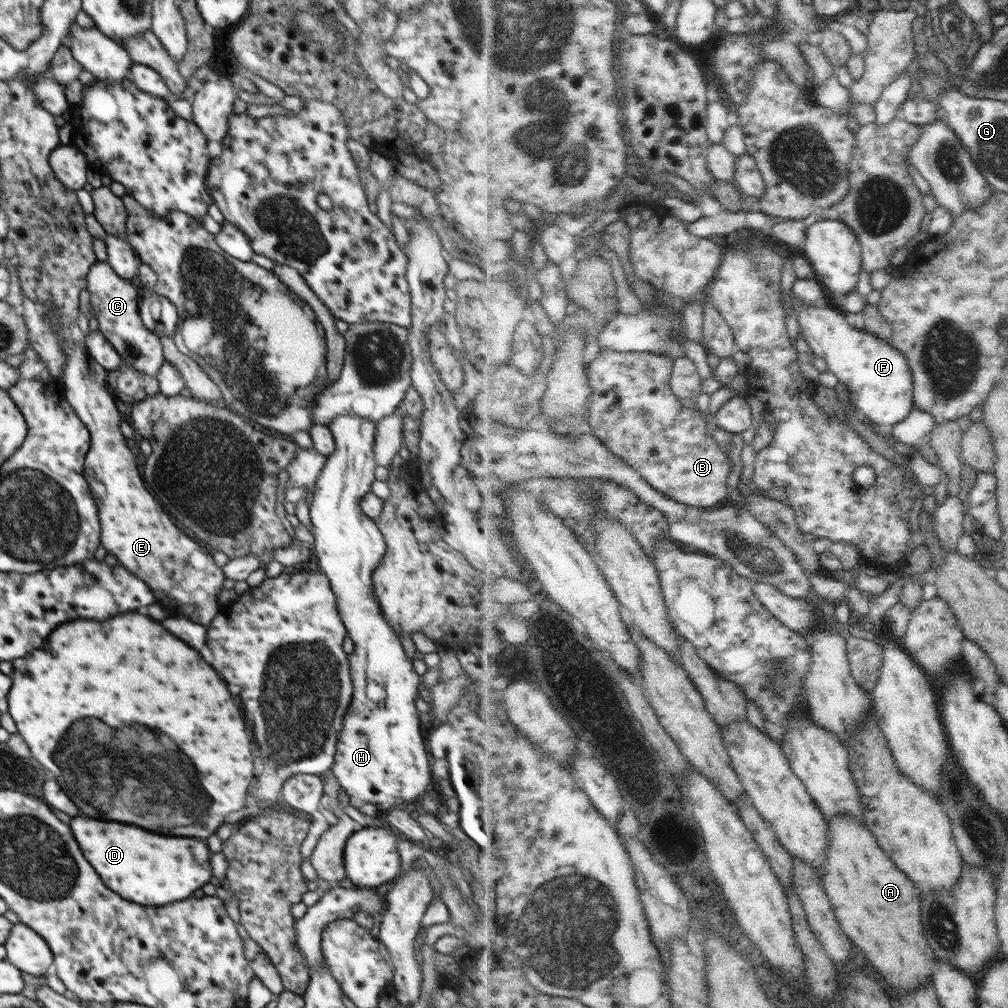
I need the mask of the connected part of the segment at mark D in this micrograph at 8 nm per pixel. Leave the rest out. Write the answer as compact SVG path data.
M72 818L70 828L84 858L94 866L106 887L130 902L147 907L184 900L193 897L213 876L210 850L196 838L160 836L136 826L92 818Z

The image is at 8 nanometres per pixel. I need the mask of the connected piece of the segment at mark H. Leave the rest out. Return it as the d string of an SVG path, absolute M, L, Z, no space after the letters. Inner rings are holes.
M344 414L333 418L328 428L335 438L335 449L327 457L322 472L311 487L309 499L311 531L315 536L312 547L313 559L328 577L337 598L340 618L354 642L354 651L349 654L353 693L343 720L342 732L336 743L334 765L330 771L349 796L350 806L362 814L376 816L380 810L388 811L394 805L417 801L431 788L437 787L437 784L432 782L433 774L430 773L425 750L426 742L420 733L420 712L414 705L419 695L422 676L414 671L411 658L404 650L393 626L390 626L385 614L382 614L373 589L373 572L381 562L387 547L378 525L362 512L359 502L371 491L371 484L377 479L377 464L373 456L376 423L359 416Z

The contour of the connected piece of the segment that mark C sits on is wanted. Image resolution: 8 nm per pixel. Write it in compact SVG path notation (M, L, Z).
M107 262L95 263L86 275L87 290L90 293L92 311L98 321L98 331L122 357L122 364L150 376L157 376L165 361L160 337L150 332L142 322L139 303L141 290L135 281L120 278Z

